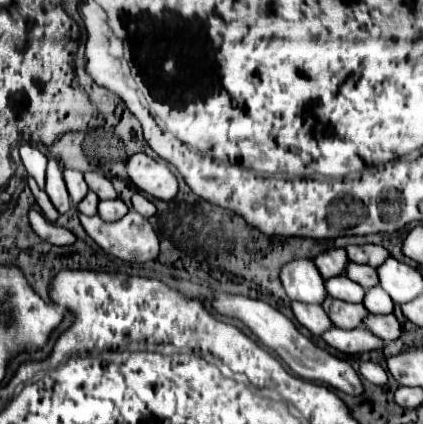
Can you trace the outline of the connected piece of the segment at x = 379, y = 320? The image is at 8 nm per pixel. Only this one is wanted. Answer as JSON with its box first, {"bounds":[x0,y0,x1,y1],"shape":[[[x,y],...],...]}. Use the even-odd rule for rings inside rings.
{"bounds":[364,315,404,341],"shape":[[[370,315],[364,319],[364,325],[374,333],[378,335],[380,339],[384,341],[396,341],[398,337],[402,337],[404,329],[400,327],[398,319],[394,315]]]}

